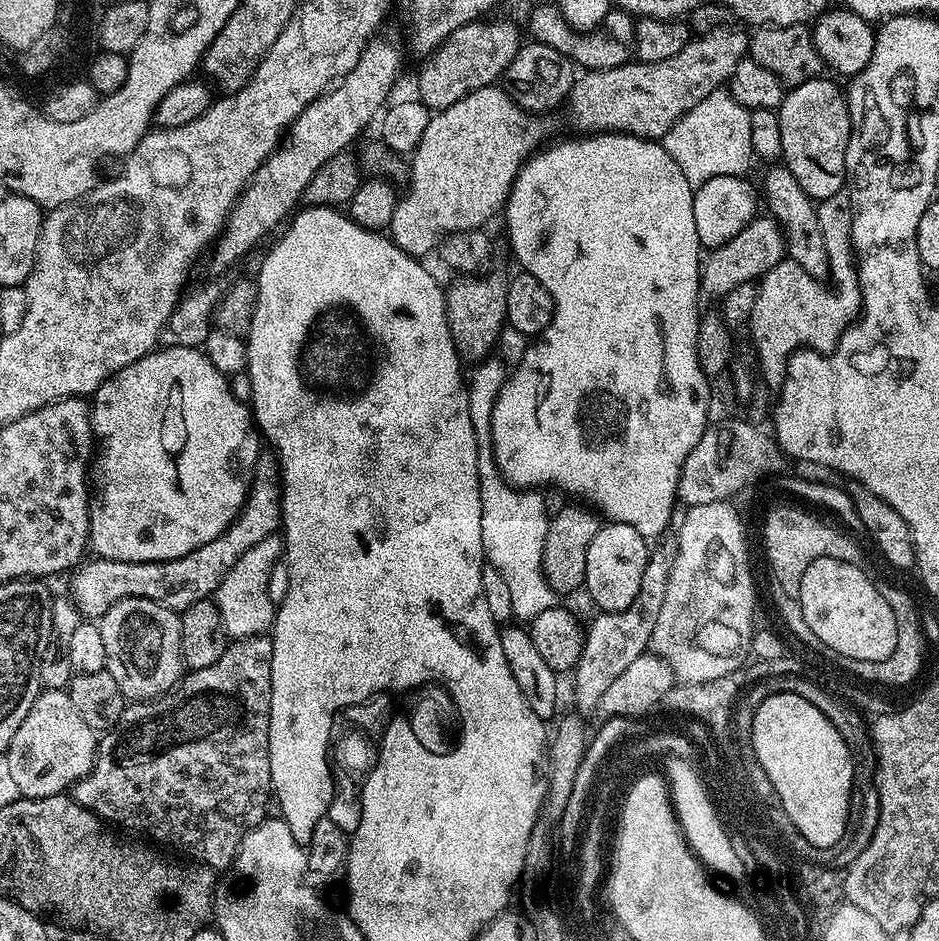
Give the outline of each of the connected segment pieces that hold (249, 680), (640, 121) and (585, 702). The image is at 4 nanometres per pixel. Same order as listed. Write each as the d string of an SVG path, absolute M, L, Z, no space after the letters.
M267 635L251 636L245 640L229 643L228 649L218 658L216 667L192 676L180 689L176 697L169 700L145 700L127 705L122 718L109 732L99 737L96 745L96 760L84 777L70 789L73 800L77 800L83 808L90 810L98 817L112 817L121 823L133 824L133 827L147 828L161 840L168 841L174 852L184 852L184 862L206 865L213 870L231 868L236 851L240 848L242 838L250 830L254 830L269 815L268 800L273 799L272 775L270 774L270 750L268 735L270 734L270 690L272 689L272 642Z
M725 26L713 32L707 32L705 36L689 39L688 44L682 46L682 50L678 50L678 54L674 54L674 58L666 58L662 62L650 62L649 64L629 62L610 70L585 71L583 73L585 78L604 78L602 80L604 102L600 100L602 96L598 96L598 92L596 92L592 110L584 108L584 110L576 112L578 122L580 122L578 130L586 134L623 132L630 136L640 136L644 140L659 141L672 129L674 122L678 122L678 118L682 118L682 114L694 110L694 106L698 106L698 102L702 102L702 98L706 98L706 94L724 88L731 81L738 62L742 62L749 55L749 33L747 31L739 32L738 29L732 27Z
M656 549L649 555L638 595L624 611L600 612L587 625L582 654L572 671L575 707L584 714L599 709L606 689L651 645L654 624L666 594L666 582L672 568L671 553Z

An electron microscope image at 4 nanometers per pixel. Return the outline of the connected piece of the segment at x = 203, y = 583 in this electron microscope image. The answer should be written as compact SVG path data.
M261 451L256 469L252 471L252 483L248 490L248 501L240 509L240 513L234 518L234 522L218 538L206 542L206 546L198 546L190 554L182 558L173 560L155 560L154 562L122 562L121 560L102 560L99 558L86 567L81 567L72 580L72 592L70 599L75 604L76 609L80 611L81 617L99 618L114 606L114 602L122 602L122 598L146 598L158 602L162 606L173 610L183 610L188 608L194 602L207 600L215 593L217 586L226 578L230 566L250 550L250 546L258 546L262 538L270 538L277 535L282 528L282 498L284 497L284 486L280 482L280 461L276 458L275 451Z

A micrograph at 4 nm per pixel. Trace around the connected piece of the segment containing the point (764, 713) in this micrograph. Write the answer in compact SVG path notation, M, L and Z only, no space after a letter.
M773 691L756 708L750 731L756 735L756 752L768 768L768 776L776 780L792 820L804 828L808 840L816 840L823 848L834 846L846 829L852 788L852 758L842 734L833 729L830 718L798 698L798 694Z

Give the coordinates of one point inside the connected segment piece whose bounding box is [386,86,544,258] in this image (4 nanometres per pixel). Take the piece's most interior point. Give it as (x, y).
(463, 168)

